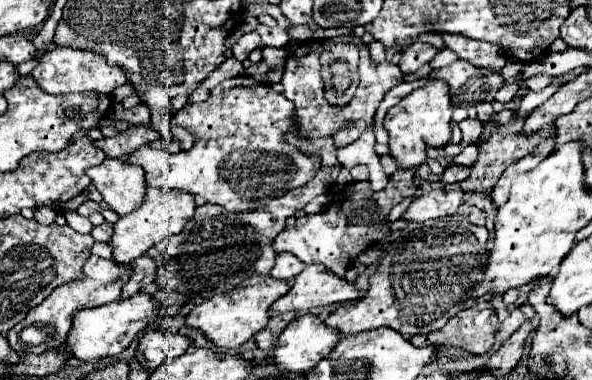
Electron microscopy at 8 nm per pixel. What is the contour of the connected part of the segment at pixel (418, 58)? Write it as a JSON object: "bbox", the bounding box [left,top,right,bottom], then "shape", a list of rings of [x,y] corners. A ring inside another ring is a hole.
{"bbox":[401,41,437,75],"shape":[[[415,41],[413,45],[409,45],[405,51],[403,51],[403,57],[401,57],[401,71],[407,75],[407,73],[415,73],[421,65],[429,63],[433,57],[437,55],[437,47],[433,45],[427,45],[427,43],[421,43],[421,41]]]}

